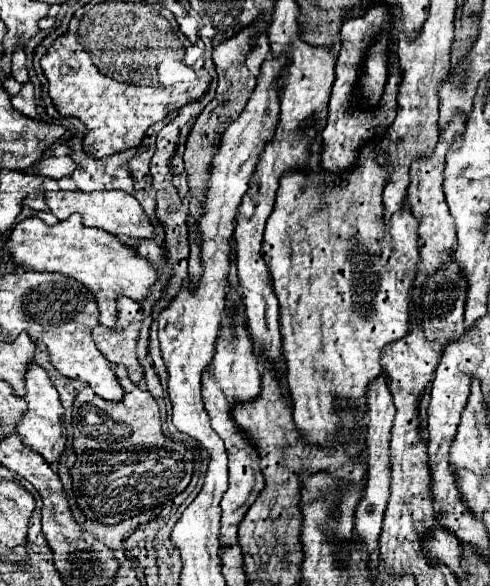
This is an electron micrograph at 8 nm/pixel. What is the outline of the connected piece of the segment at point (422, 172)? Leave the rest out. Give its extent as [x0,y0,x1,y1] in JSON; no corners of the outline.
[407,115,465,277]

